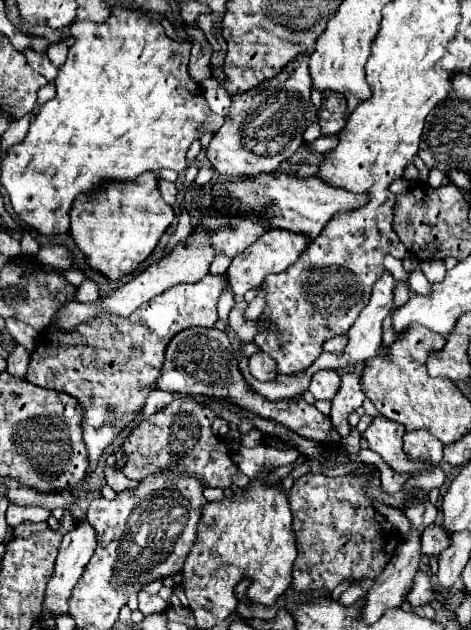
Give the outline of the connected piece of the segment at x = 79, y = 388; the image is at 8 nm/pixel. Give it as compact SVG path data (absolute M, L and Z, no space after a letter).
M208 273L196 283L166 289L130 317L98 313L72 331L48 325L38 333L26 381L76 397L84 409L82 433L90 461L88 473L98 467L100 455L106 453L118 433L140 419L148 393L158 389L156 379L170 339L186 327L214 327L218 321L216 301L224 287L224 275Z

